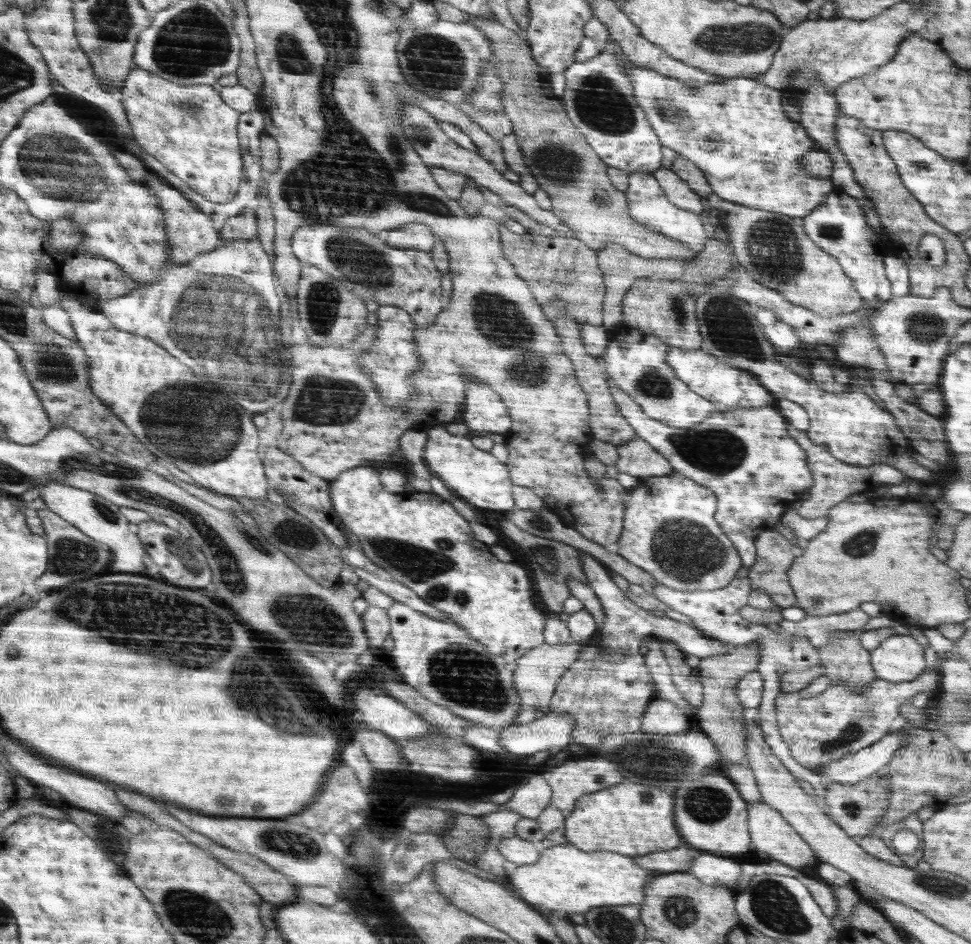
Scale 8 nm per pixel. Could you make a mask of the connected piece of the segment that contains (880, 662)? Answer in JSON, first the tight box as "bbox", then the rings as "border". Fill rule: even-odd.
{"bbox":[870,634,924,682],"border":[[[896,634],[870,651],[871,666],[878,679],[910,682],[924,670],[924,650],[912,634]]]}

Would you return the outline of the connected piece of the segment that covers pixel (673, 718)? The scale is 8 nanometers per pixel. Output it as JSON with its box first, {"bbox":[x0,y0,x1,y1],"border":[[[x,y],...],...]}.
{"bbox":[641,699,692,734],"border":[[[654,699],[642,716],[641,731],[645,733],[678,734],[692,728],[680,707],[669,700]]]}

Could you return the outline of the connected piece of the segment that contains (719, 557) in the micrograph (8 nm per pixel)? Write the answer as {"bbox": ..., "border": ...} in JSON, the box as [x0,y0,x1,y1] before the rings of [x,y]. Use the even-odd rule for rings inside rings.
{"bbox":[605,470,743,592],"border":[[[672,470],[664,476],[638,478],[636,486],[625,489],[621,502],[627,511],[622,536],[605,548],[649,572],[660,585],[682,592],[718,590],[731,584],[743,565],[739,551],[715,520],[718,508],[715,491],[686,478],[682,473]]]}

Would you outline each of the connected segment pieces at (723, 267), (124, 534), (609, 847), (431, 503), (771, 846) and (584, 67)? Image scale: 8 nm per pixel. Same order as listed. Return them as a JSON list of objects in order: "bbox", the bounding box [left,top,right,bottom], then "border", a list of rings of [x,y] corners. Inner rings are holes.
[{"bbox":[596,221,736,330],"border":[[[720,221],[715,226],[714,236],[707,239],[705,248],[696,257],[690,260],[682,260],[682,258],[644,258],[636,254],[632,254],[628,249],[619,244],[605,244],[602,250],[596,250],[597,265],[603,272],[605,282],[605,297],[603,298],[603,326],[611,330],[612,328],[622,324],[623,312],[622,301],[623,296],[631,288],[632,283],[637,278],[650,279],[668,279],[668,280],[684,280],[690,284],[696,284],[694,292],[704,292],[706,286],[717,280],[722,280],[726,274],[733,268],[736,261],[733,244],[731,242],[731,232],[724,228],[724,224]]]},{"bbox":[41,482,148,572],"border":[[[50,482],[42,486],[41,496],[44,498],[48,508],[60,514],[74,526],[79,526],[88,536],[95,538],[98,542],[107,544],[112,549],[114,560],[112,561],[112,572],[144,572],[148,570],[146,558],[148,552],[144,548],[144,541],[138,533],[132,532],[130,520],[122,513],[122,507],[99,494],[90,490],[82,490],[63,482]]]},{"bbox":[562,780,682,858],"border":[[[623,780],[620,786],[612,786],[612,790],[602,790],[579,799],[580,806],[566,814],[562,831],[567,842],[580,850],[608,851],[635,858],[672,850],[682,844],[682,836],[674,826],[674,798],[660,788]]]},{"bbox":[329,466,546,664],"border":[[[364,466],[356,467],[342,473],[337,479],[329,481],[329,493],[331,496],[331,503],[333,504],[333,509],[338,514],[338,517],[341,519],[341,523],[349,528],[349,531],[355,536],[359,541],[361,549],[364,551],[366,558],[369,558],[374,564],[377,564],[379,568],[385,570],[394,582],[399,582],[415,592],[422,600],[425,600],[434,606],[438,610],[445,612],[449,616],[449,620],[452,621],[456,626],[467,630],[470,633],[470,636],[474,640],[480,641],[486,647],[486,650],[491,655],[501,656],[504,659],[504,662],[515,664],[523,656],[527,650],[530,648],[536,648],[536,646],[543,645],[545,643],[545,626],[546,614],[536,606],[534,602],[534,596],[532,596],[532,588],[530,588],[530,581],[528,580],[528,574],[526,570],[522,568],[522,564],[514,564],[514,562],[500,562],[494,558],[495,553],[493,548],[484,544],[484,542],[479,541],[477,538],[474,538],[472,530],[470,530],[470,524],[458,516],[458,512],[446,502],[442,504],[444,500],[442,497],[436,495],[432,491],[430,492],[418,492],[418,491],[402,491],[399,493],[392,493],[390,491],[384,492],[383,485],[381,482],[379,472],[374,469],[374,466]]]},{"bbox":[749,802,820,871],"border":[[[761,802],[749,804],[749,822],[752,822],[752,842],[756,845],[756,850],[766,852],[774,861],[786,864],[786,866],[798,871],[816,871],[820,866],[815,851],[811,846],[798,834],[794,827],[783,817],[780,811],[775,807]]]},{"bbox":[561,41,662,174],"border":[[[608,41],[608,48],[585,62],[577,62],[563,72],[565,89],[561,94],[568,118],[578,127],[590,145],[605,163],[627,173],[657,174],[662,168],[662,152],[660,142],[647,115],[635,98],[633,82],[625,69],[625,57],[616,42]]]}]

